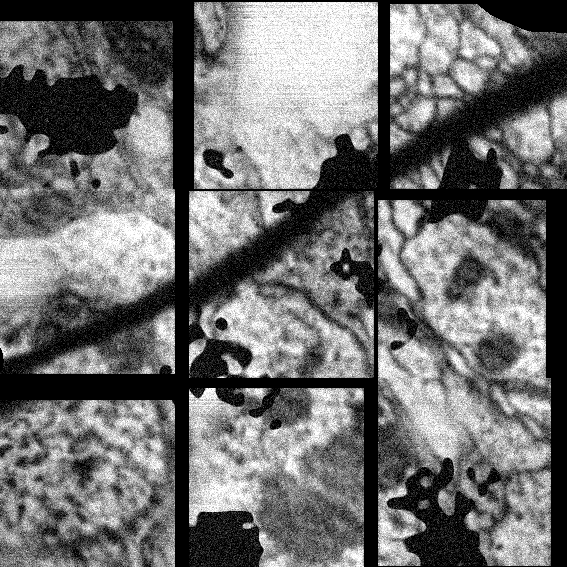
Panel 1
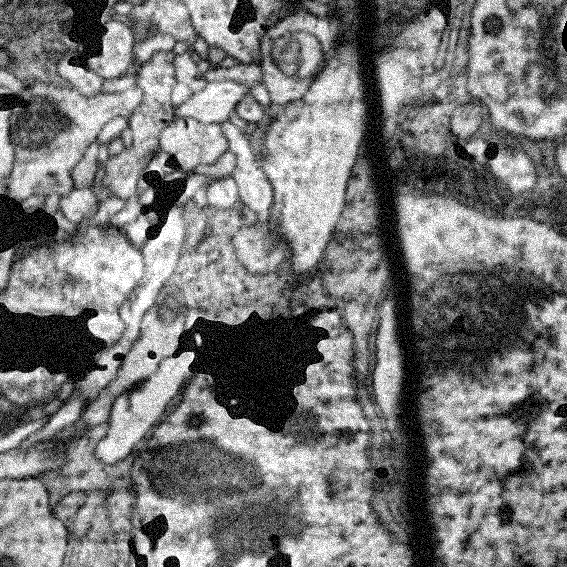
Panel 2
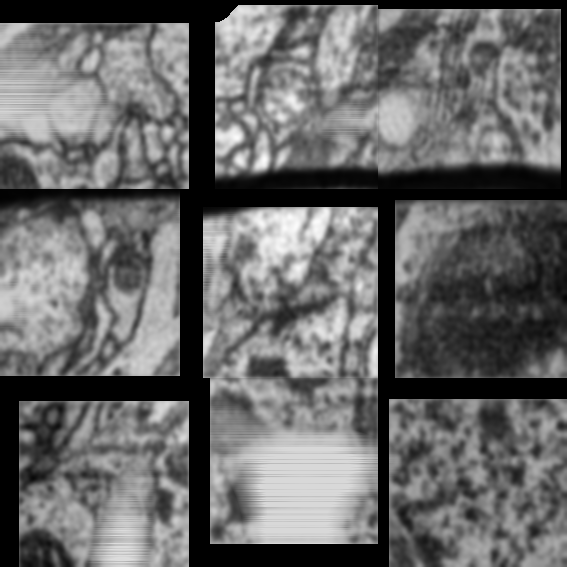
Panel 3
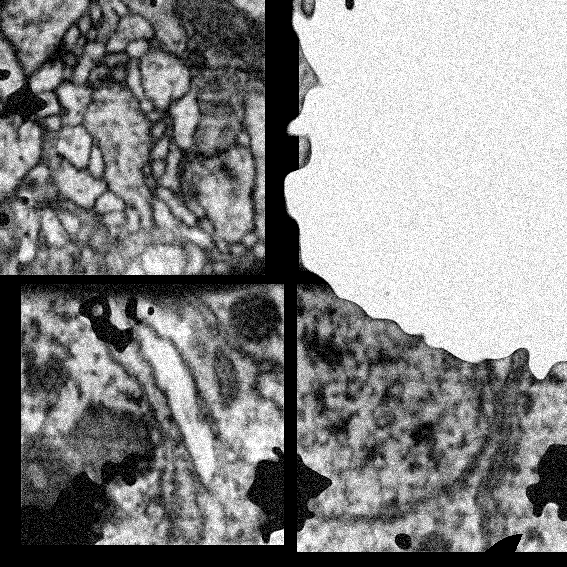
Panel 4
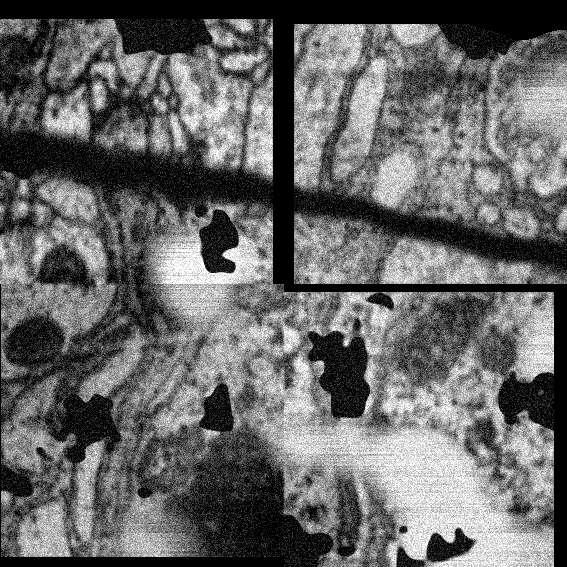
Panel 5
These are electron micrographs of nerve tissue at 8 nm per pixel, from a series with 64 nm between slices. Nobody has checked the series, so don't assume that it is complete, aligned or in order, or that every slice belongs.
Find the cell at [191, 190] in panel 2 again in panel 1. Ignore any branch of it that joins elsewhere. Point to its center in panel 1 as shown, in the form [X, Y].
[387, 241]

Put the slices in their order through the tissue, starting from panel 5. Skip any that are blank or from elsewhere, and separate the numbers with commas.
5, 4, 1, 2, 3

